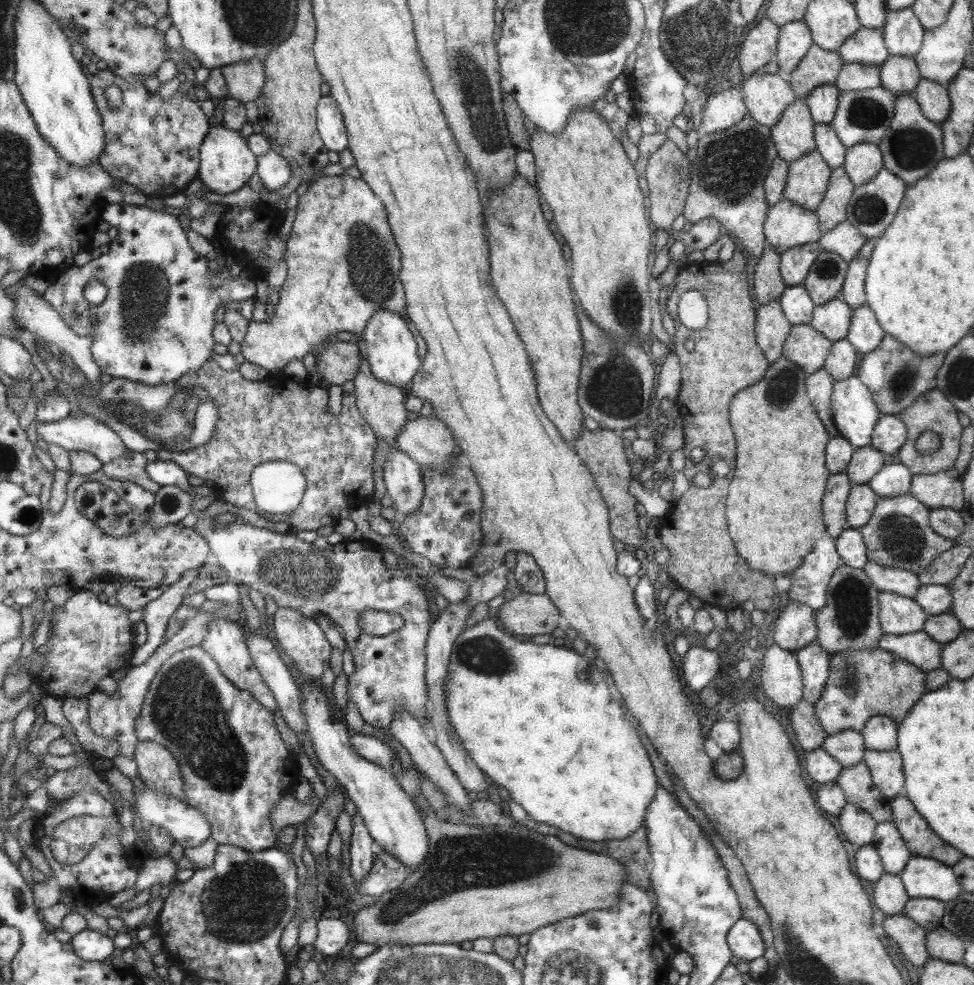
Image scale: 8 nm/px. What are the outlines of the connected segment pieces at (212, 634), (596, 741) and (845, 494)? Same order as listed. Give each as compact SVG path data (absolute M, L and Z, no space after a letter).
M217 614L213 620L210 621L208 636L201 642L201 646L205 648L213 658L217 661L222 674L234 683L235 687L240 690L250 691L250 694L257 699L258 702L264 704L267 710L274 710L276 708L276 699L273 691L270 690L268 684L264 684L265 679L253 662L253 657L249 653L248 643L244 644L244 636L242 630L234 624L230 618L225 618L221 614Z
M488 618L462 631L461 636L453 644L449 662L449 674L445 678L447 717L449 726L457 734L457 739L465 747L470 758L474 758L476 766L486 776L490 776L496 784L506 788L510 792L512 800L518 802L536 822L558 826L560 830L570 832L570 834L574 834L578 838L584 838L584 840L594 840L594 842L598 842L598 840L622 840L644 824L646 818L644 810L648 810L648 806L652 804L659 784L656 782L654 767L652 767L648 757L648 751L638 738L638 732L636 732L638 727L630 724L630 722L634 721L628 718L629 714L624 708L624 704L620 702L618 697L612 698L612 694L608 690L608 684L606 682L602 684L602 672L596 668L596 664L592 660L588 660L588 682L586 682L584 664L586 664L584 656L580 656L573 648L559 647L553 645L552 642L539 645L532 641L516 640L516 637L504 633L502 629L498 628L494 620Z
M846 473L831 474L826 492L826 526L835 539L851 526L848 521L846 505L852 493L852 482Z

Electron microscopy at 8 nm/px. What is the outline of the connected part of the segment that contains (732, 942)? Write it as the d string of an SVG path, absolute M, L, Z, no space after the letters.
M744 918L734 922L734 926L730 928L727 944L733 957L750 961L764 956L767 948L758 926Z

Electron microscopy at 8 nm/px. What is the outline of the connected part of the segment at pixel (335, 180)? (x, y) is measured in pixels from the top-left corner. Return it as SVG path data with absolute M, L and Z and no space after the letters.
M344 173L342 175L324 176L316 179L309 184L309 189L303 195L299 196L297 205L297 215L294 224L292 224L290 237L285 242L287 262L287 279L279 292L279 303L271 309L270 317L266 321L249 321L245 339L241 342L241 352L246 361L261 366L267 371L282 370L290 361L296 361L303 358L306 352L310 350L320 350L327 342L329 334L336 331L350 331L353 334L362 333L365 326L371 320L374 313L380 309L386 309L398 313L404 308L404 291L400 282L400 247L394 237L392 228L389 224L388 211L385 209L385 203L373 193L373 189L365 179L353 178Z

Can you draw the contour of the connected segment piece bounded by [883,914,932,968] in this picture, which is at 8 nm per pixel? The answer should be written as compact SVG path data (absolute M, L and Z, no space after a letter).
M904 914L886 917L883 930L887 936L896 940L906 960L912 962L914 966L924 968L932 957L928 950L928 932Z

